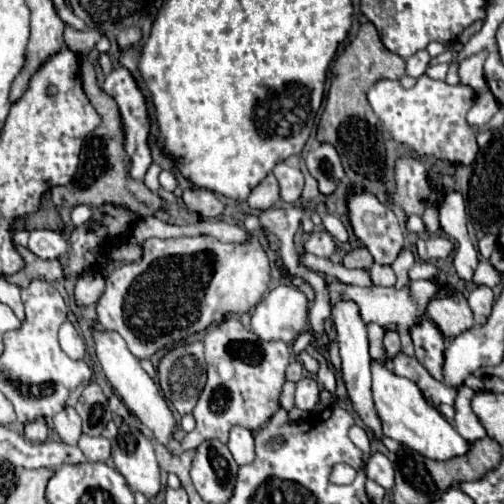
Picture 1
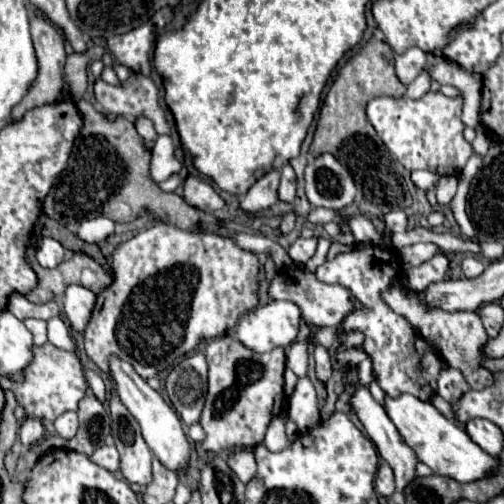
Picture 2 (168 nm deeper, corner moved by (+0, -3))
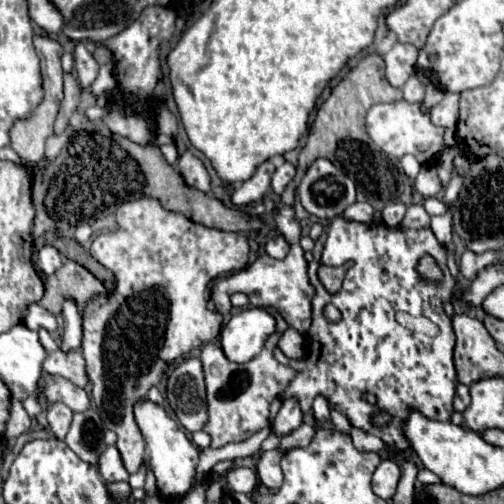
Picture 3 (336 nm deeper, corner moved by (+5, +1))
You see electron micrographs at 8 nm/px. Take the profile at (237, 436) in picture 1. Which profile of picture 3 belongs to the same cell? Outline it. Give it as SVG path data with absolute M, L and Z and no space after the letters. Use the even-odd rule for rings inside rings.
M234 468L230 474L228 474L228 486L234 490L234 492L242 492L242 494L254 494L256 492L256 486L258 486L258 476L254 470L250 468Z

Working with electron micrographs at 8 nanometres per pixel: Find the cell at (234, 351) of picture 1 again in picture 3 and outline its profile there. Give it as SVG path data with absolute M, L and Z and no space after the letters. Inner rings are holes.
M274 332L264 350L246 364L232 364L220 346L206 344L200 352L200 360L206 374L206 390L208 390L208 422L204 432L212 438L212 448L222 448L230 442L244 442L258 430L266 428L270 418L270 402L278 398L286 386L292 382L296 372L290 366L280 364L272 352L280 340L280 334Z

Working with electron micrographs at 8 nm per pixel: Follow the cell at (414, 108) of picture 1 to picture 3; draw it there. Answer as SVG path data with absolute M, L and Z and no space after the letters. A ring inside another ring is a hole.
M406 100L372 106L366 114L366 130L372 142L376 142L388 156L402 158L404 154L414 154L420 164L436 164L436 156L444 150L444 128L436 128L430 122L430 116L422 114L420 104L410 104Z

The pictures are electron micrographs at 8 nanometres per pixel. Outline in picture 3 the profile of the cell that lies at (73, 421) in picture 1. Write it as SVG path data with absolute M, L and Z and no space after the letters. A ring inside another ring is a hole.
M54 402L48 410L48 424L50 424L50 430L52 434L58 438L58 440L64 440L64 436L68 434L68 428L70 428L70 422L72 422L72 410L60 402Z

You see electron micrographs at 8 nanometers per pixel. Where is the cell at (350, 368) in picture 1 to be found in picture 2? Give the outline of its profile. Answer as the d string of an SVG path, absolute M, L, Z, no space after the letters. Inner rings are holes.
M355 384L353 388L355 388L355 390L349 394L349 406L351 406L351 410L357 414L357 418L359 418L359 422L363 424L367 436L373 440L373 444L375 444L375 448L377 448L381 460L385 460L385 462L393 468L397 488L403 490L405 484L409 484L409 480L413 480L413 476L415 476L417 458L413 456L413 450L411 450L407 444L403 444L401 436L397 436L395 424L389 420L389 416L387 416L387 412L383 410L383 406L371 396L369 388L367 388L367 386L359 386L359 384Z

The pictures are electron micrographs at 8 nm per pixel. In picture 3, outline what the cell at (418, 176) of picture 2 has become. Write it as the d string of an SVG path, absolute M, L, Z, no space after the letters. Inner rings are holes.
M406 154L406 156L402 158L402 168L404 168L404 172L406 172L410 178L416 178L418 172L420 172L420 162L418 162L412 154Z

